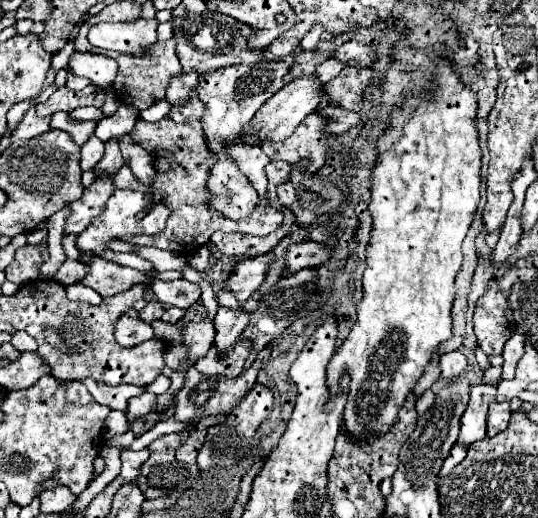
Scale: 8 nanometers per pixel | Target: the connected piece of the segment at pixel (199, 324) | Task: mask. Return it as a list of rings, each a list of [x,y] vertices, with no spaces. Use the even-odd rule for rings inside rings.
[[[201,308],[193,318],[193,322],[183,328],[183,344],[189,348],[189,360],[195,362],[203,354],[207,354],[213,338],[215,338],[213,322],[203,320],[203,308]]]

